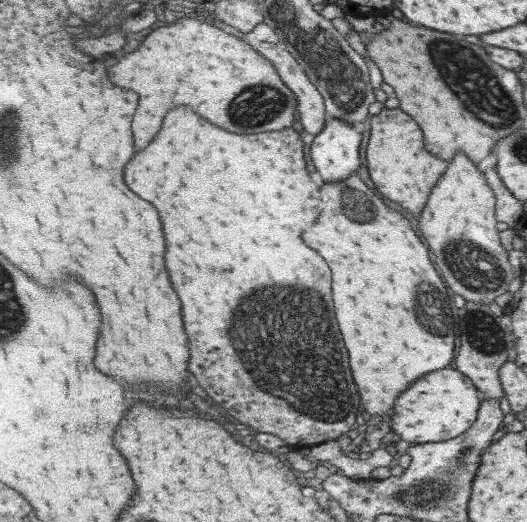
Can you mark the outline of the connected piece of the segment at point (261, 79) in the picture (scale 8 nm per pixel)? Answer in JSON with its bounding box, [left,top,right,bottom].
[109,16,297,151]

